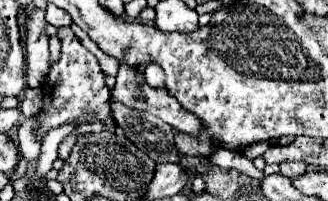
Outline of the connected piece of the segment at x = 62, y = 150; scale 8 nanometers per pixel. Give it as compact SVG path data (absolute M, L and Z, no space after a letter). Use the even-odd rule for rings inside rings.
M80 127L74 135L66 137L66 139L60 143L60 147L58 147L58 153L60 153L58 157L60 157L60 159L66 159L66 157L70 155L70 149L72 149L72 145L74 145L74 141L76 141L76 137L78 137L80 133L84 133L84 127Z

